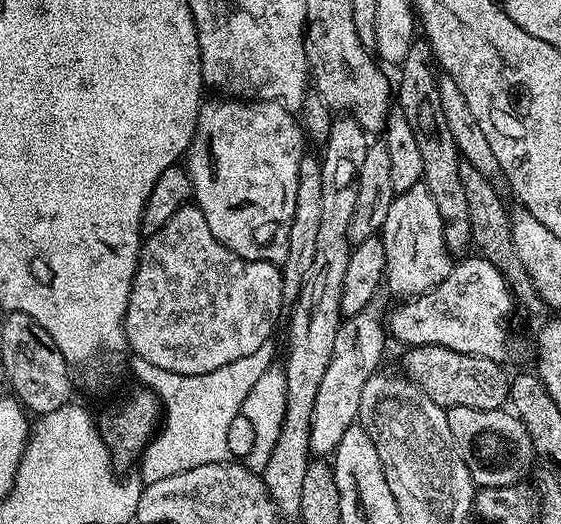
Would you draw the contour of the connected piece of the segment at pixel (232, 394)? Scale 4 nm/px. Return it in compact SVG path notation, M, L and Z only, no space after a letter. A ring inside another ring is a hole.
M152 362L146 363L146 381L142 386L159 399L163 414L161 426L143 448L138 462L138 475L145 485L171 477L176 472L195 469L196 466L227 463L231 459L228 428L232 418L241 415L243 402L248 396L248 392L242 392L242 384L228 384L228 380L214 388L214 396L206 396L206 388L202 388L202 380L206 380L204 375L180 375L174 384L186 384L186 388L182 388L182 392L170 392L170 380L166 380L166 376L170 376L170 370L163 370Z

